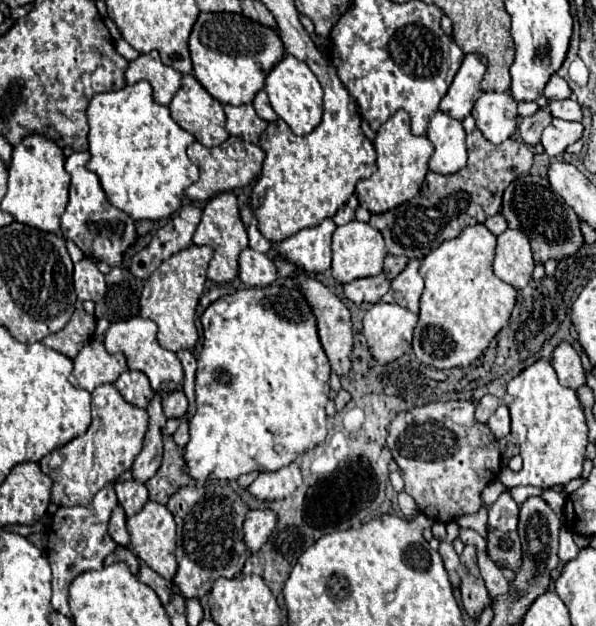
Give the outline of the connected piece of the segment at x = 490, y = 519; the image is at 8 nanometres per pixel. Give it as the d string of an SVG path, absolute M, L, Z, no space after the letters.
M505 491L493 505L487 507L487 525L497 531L515 531L519 519L519 505Z

